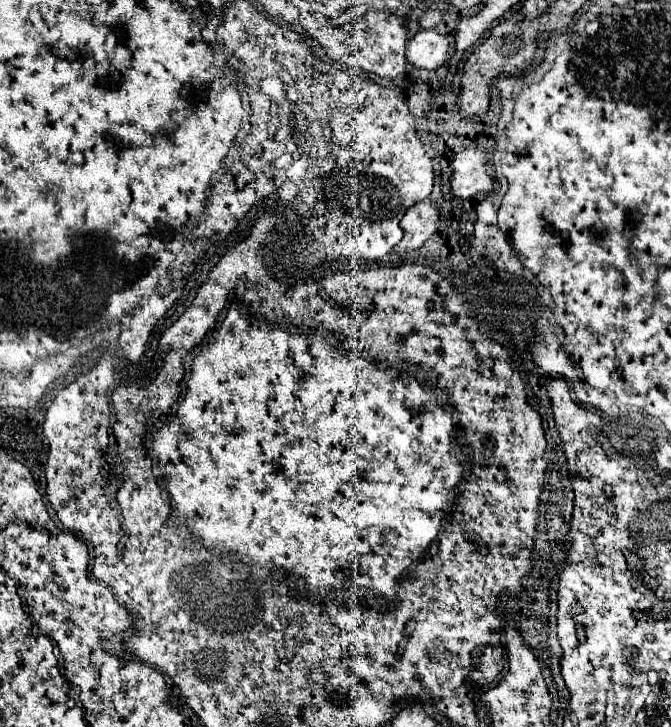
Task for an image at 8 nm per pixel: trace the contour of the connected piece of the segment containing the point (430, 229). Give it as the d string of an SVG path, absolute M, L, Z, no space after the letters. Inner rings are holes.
M431 199L415 203L415 207L411 207L401 219L401 229L405 231L405 237L401 241L403 249L421 247L437 231L439 215L441 211L431 203Z

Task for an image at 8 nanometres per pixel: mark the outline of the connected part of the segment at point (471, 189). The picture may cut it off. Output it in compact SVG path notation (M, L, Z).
M479 147L465 149L453 159L451 191L459 199L471 199L481 191L493 189L493 177L487 173L487 153Z

